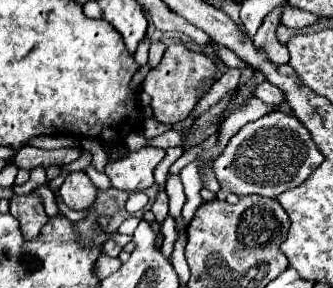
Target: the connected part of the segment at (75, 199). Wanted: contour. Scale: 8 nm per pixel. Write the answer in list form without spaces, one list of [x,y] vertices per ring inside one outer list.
[[[70,171],[64,177],[64,183],[60,187],[62,201],[70,209],[88,209],[92,201],[96,199],[96,187],[90,181],[90,177],[84,171]]]

